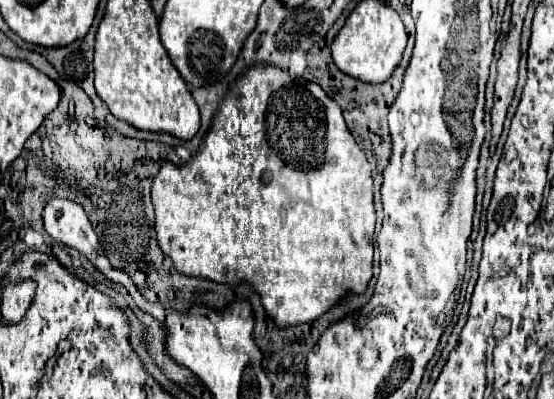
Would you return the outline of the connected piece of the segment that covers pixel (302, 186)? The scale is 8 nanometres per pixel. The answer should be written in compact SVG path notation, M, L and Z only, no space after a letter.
M271 64L251 66L233 84L233 88L223 98L219 112L213 118L211 130L207 138L203 140L203 150L195 154L185 166L175 166L171 162L165 162L159 174L153 178L151 200L155 206L157 244L173 260L177 272L183 272L185 276L207 278L207 280L227 284L227 286L237 286L239 282L251 284L255 292L261 296L261 304L267 316L279 328L317 320L321 314L325 314L327 310L343 302L349 294L363 294L373 276L371 240L375 232L375 206L373 206L373 178L371 178L371 166L367 162L367 156L357 146L355 136L349 132L337 102L331 100L323 92L321 86L311 84L311 90L309 90L309 84L305 84L299 78L291 78L285 70L277 66L271 66Z

